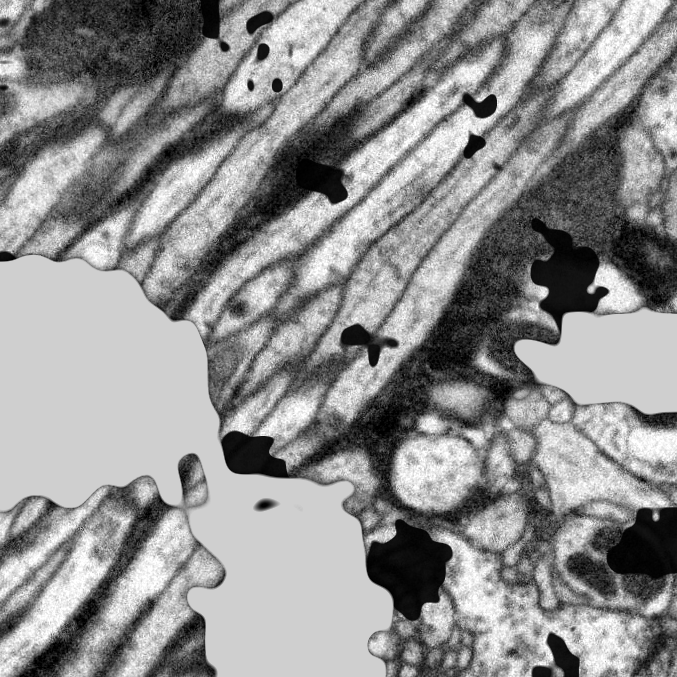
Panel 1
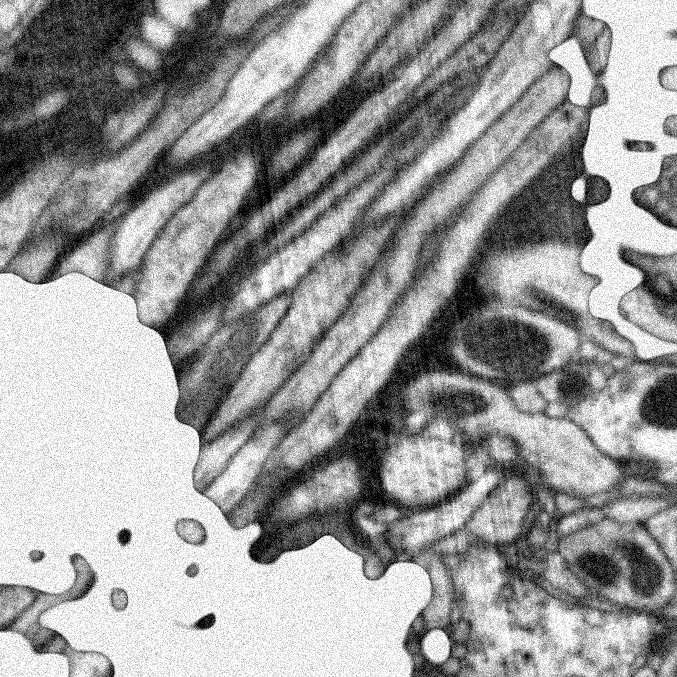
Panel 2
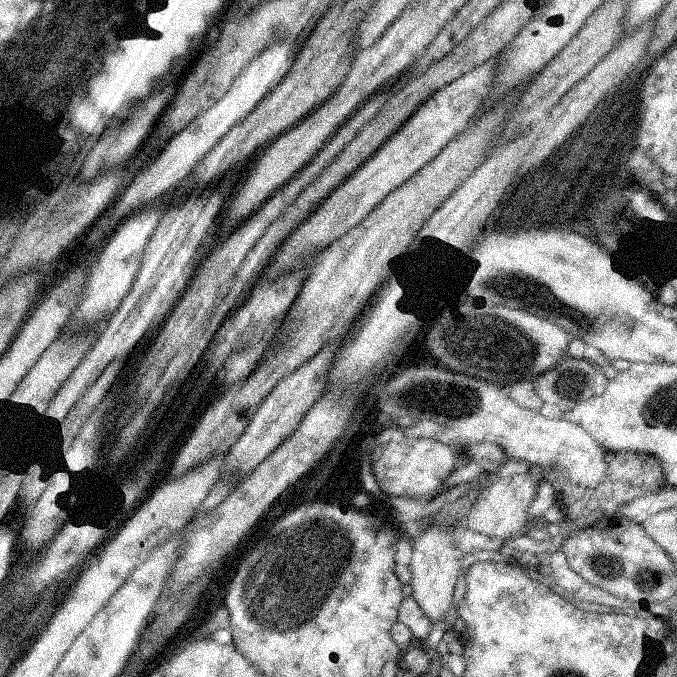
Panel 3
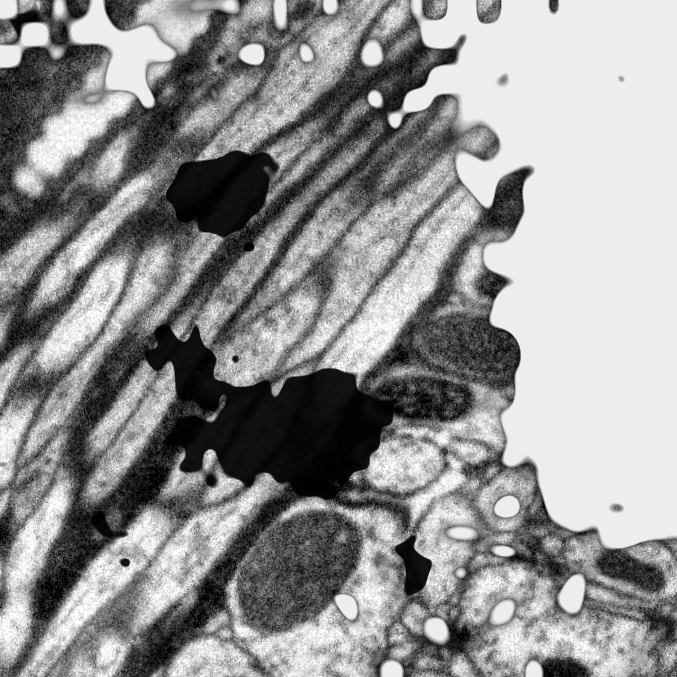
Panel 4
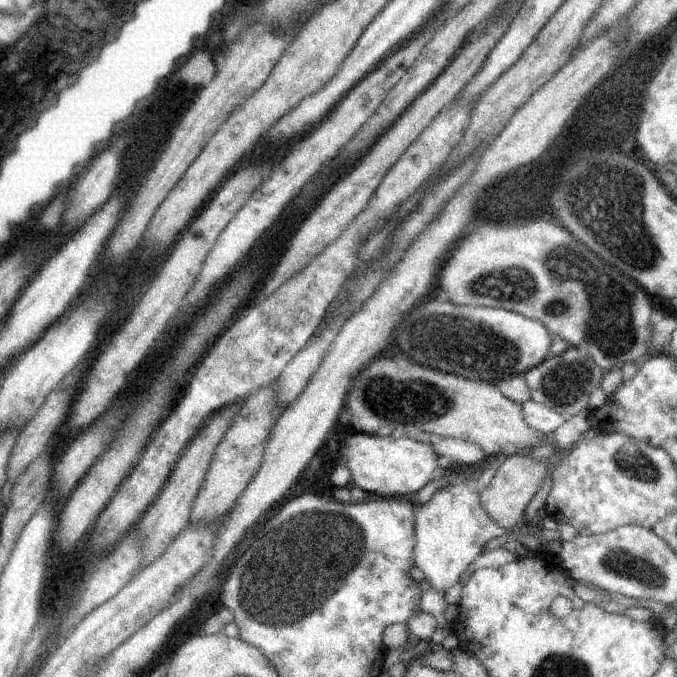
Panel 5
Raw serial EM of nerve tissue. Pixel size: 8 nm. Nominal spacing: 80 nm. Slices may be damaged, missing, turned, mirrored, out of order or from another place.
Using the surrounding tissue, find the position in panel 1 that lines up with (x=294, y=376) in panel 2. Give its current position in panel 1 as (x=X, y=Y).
(x=294, y=376)

